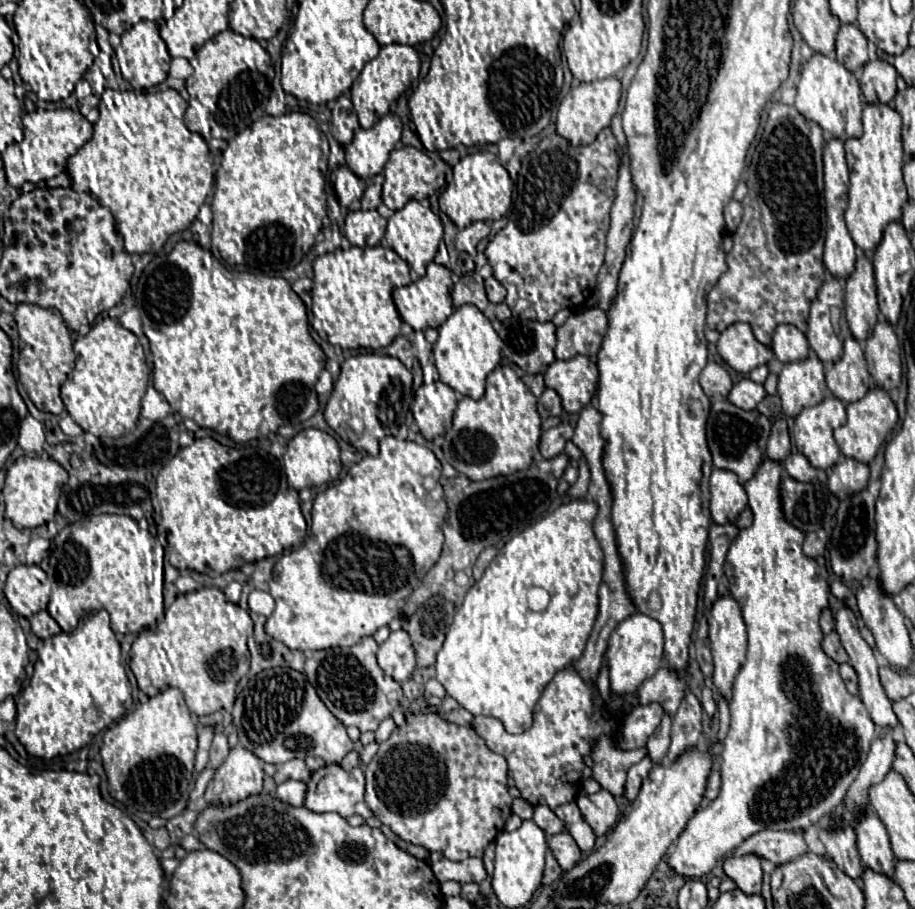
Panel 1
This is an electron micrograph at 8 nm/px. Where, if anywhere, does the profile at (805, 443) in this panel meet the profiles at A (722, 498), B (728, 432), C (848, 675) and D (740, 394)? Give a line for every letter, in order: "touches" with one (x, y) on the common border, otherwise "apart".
A: apart
B: apart
C: apart
D: apart

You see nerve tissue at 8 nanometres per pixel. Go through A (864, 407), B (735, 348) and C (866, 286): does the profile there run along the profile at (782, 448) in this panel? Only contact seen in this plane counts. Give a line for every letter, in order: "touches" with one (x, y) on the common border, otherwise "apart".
A: apart
B: apart
C: apart

